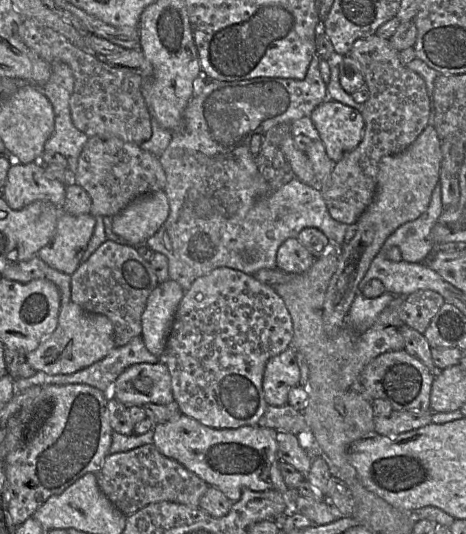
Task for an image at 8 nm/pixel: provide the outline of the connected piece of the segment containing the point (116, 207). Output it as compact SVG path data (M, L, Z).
M94 136L88 138L80 153L73 182L82 187L90 196L91 215L114 217L136 198L163 190L166 185L166 176L158 158L141 150L137 145L124 142L116 137L102 138Z

